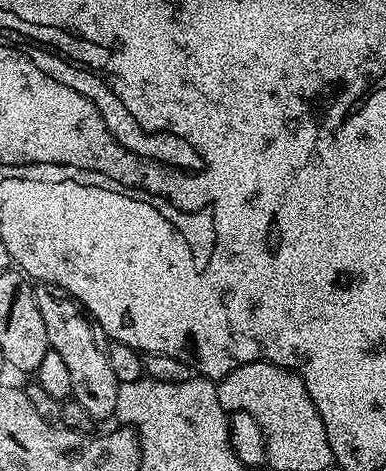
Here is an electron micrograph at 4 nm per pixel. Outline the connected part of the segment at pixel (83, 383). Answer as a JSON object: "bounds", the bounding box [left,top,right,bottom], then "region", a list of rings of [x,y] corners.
{"bounds":[35,283,119,420],"region":[[[37,283],[35,301],[39,305],[39,313],[43,313],[43,325],[47,325],[50,348],[59,353],[59,357],[63,357],[63,362],[71,373],[72,399],[83,405],[83,409],[91,413],[93,420],[112,420],[117,413],[115,397],[119,397],[119,383],[115,369],[111,369],[106,340],[97,324],[76,299],[59,289],[59,285]]]}

